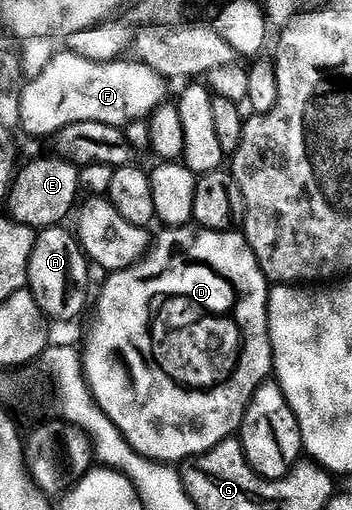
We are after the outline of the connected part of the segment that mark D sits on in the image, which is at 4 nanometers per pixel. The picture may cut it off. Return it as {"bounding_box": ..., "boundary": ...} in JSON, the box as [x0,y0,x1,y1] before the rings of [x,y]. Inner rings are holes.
{"bounding_box":[85,231,273,463],"boundary":[[[191,231],[180,232],[183,234],[172,243],[167,262],[152,277],[139,281],[134,268],[108,276],[99,297],[95,346],[85,353],[86,381],[100,411],[120,429],[136,452],[160,463],[190,461],[217,447],[217,443],[234,438],[243,425],[245,411],[257,387],[273,373],[267,322],[269,282],[247,238],[239,231],[187,232]],[[233,269],[245,273],[235,275],[239,277],[241,287],[245,287],[245,293],[249,293],[247,279],[253,277],[255,331],[249,331],[249,349],[245,349],[247,339],[241,323],[241,289],[223,275],[233,273]],[[195,331],[203,337],[205,349],[199,355],[205,357],[169,357],[169,363],[161,363],[161,373],[167,373],[171,387],[177,387],[179,391],[169,391],[167,387],[161,387],[163,383],[151,381],[153,365],[149,355],[155,359],[157,355],[161,357],[161,351],[167,345],[189,341]],[[135,377],[139,387],[135,387]],[[185,393],[197,397],[193,399]]]}

